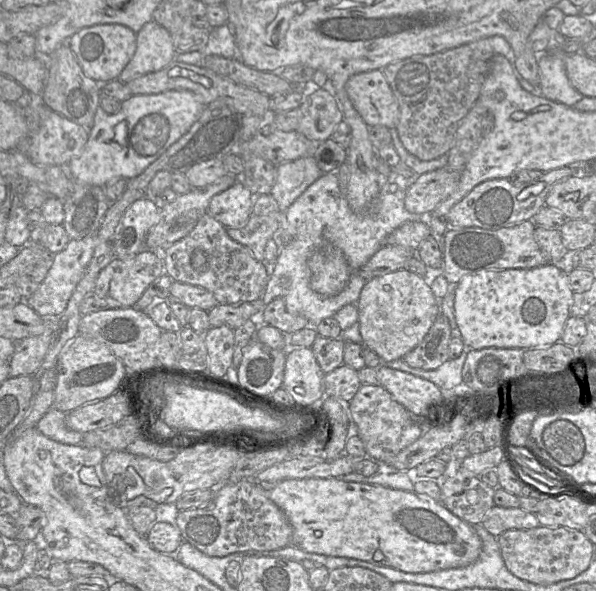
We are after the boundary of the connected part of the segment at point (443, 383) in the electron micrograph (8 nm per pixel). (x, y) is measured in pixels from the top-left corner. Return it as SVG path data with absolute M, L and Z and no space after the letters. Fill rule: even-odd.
M465 348L457 359L449 359L435 370L422 370L410 367L403 359L383 363L390 368L400 370L412 375L426 379L437 385L442 391L451 390L463 382L462 369L466 361L468 351Z

